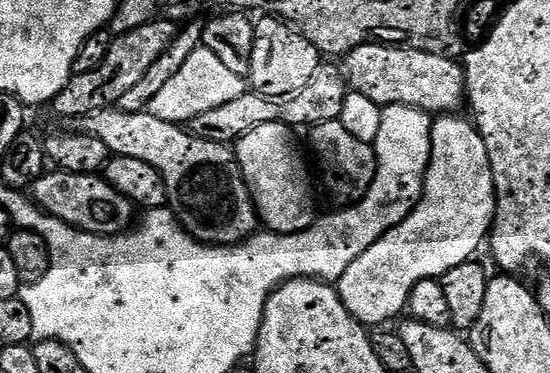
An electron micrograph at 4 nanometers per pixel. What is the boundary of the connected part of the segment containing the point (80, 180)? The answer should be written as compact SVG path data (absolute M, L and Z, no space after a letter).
M47 171L34 181L32 196L47 217L59 217L65 225L71 225L80 233L116 237L135 224L136 206L127 197L120 195L120 191L108 184L102 175Z

